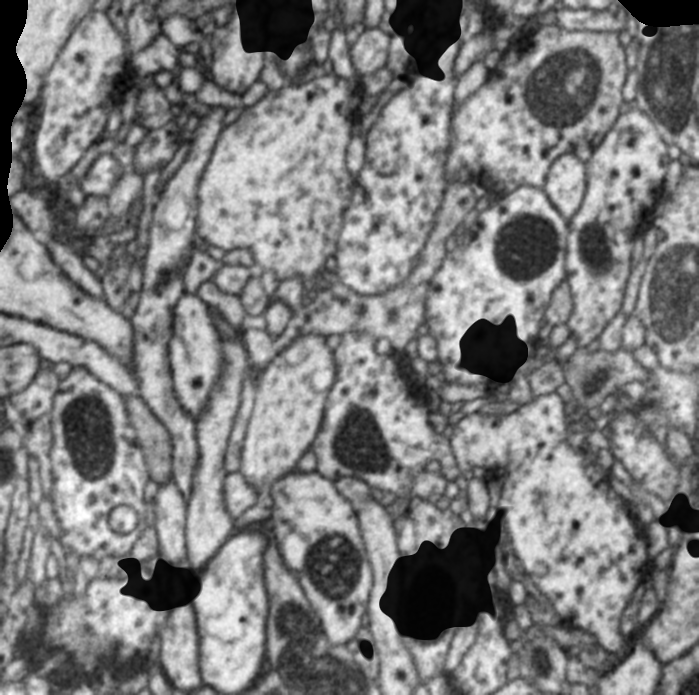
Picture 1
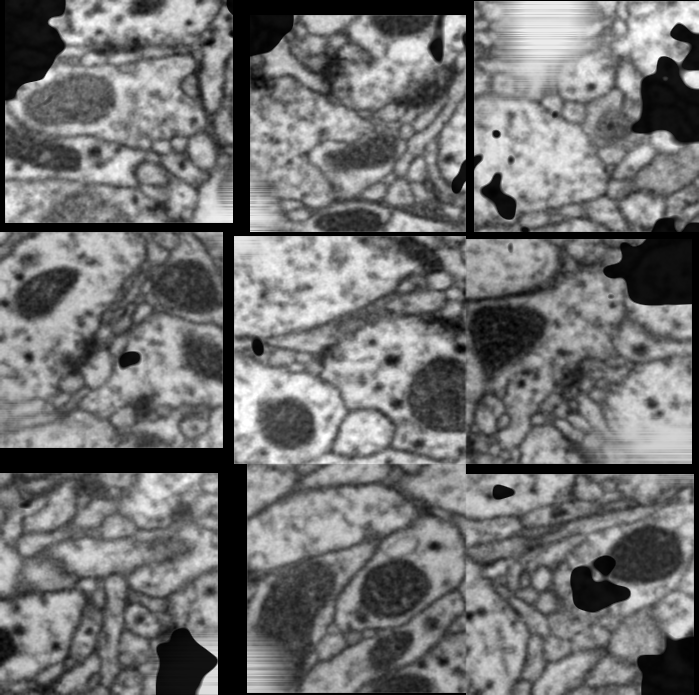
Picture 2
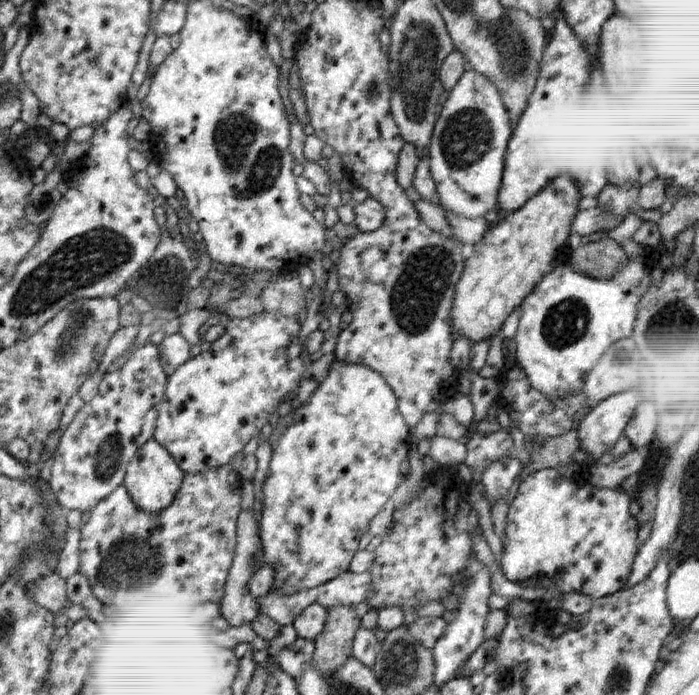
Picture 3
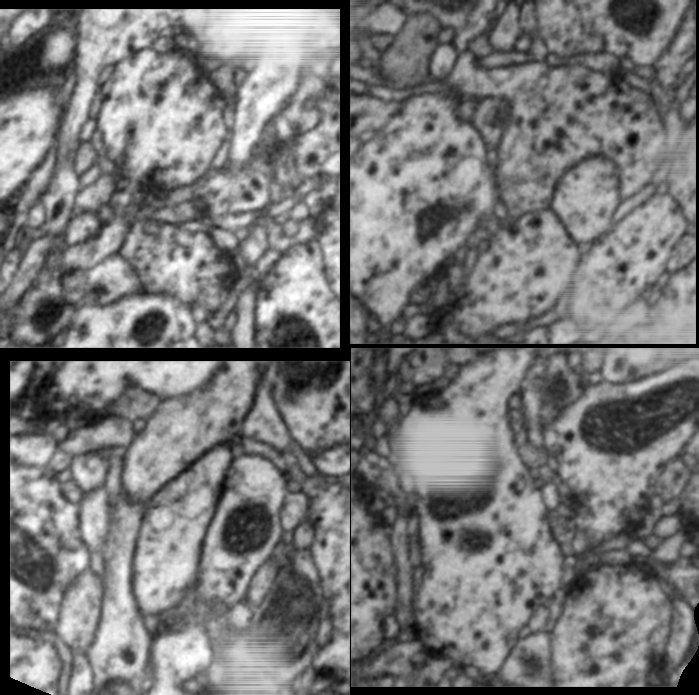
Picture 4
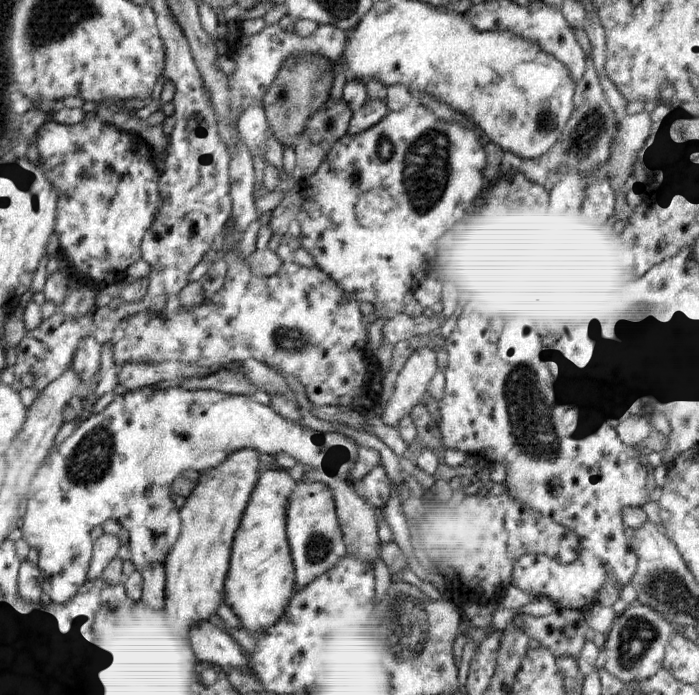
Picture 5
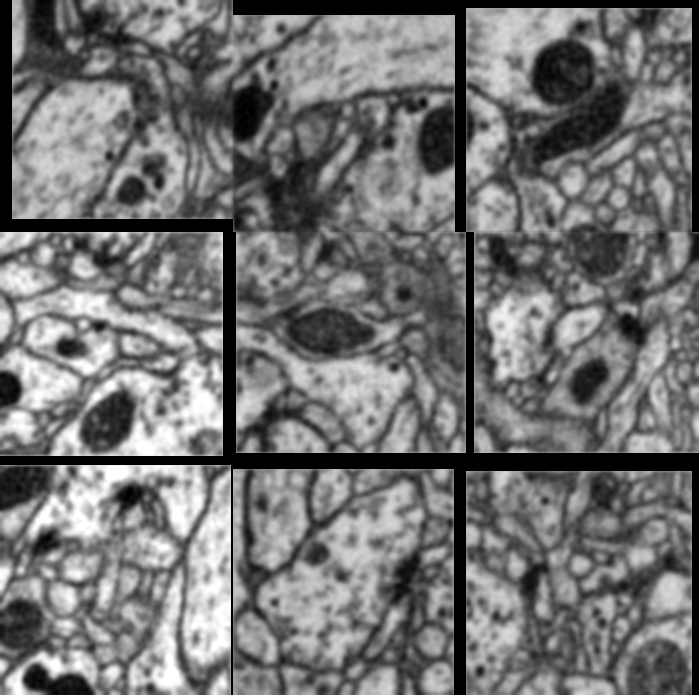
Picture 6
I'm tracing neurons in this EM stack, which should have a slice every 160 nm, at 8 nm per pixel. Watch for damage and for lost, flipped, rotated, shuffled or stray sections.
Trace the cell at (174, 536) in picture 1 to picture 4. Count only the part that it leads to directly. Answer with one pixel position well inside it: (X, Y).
(95, 517)

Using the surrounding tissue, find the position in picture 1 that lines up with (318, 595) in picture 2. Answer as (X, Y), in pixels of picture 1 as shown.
(316, 641)

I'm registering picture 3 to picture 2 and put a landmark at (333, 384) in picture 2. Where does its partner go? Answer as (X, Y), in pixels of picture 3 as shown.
(218, 476)

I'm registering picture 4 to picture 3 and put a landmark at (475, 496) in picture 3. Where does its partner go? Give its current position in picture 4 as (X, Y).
(252, 165)

